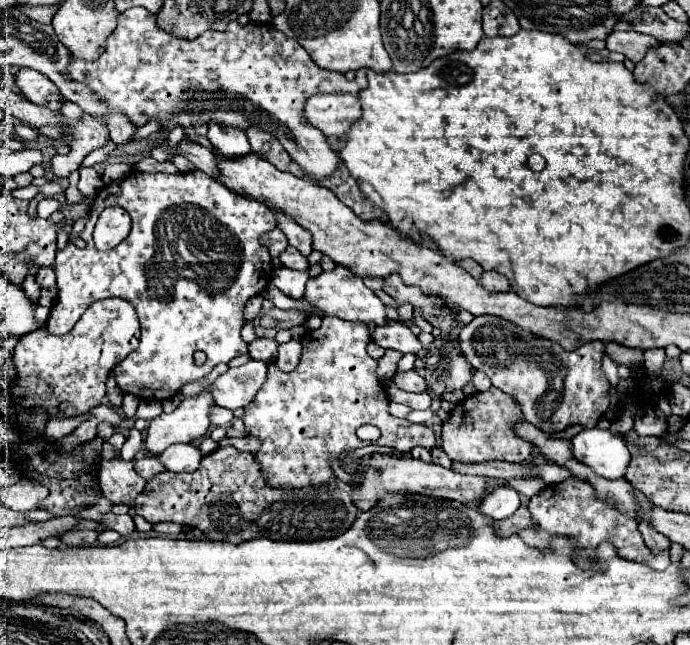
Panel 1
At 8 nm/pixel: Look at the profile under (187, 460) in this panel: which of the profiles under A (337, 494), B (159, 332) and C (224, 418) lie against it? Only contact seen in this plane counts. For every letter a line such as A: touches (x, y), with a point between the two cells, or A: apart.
A: touches (186, 471)
B: apart
C: apart

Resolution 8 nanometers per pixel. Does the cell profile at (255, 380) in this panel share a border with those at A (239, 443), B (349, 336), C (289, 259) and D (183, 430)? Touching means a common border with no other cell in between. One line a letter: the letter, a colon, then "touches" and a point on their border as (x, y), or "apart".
A: apart
B: touches (260, 387)
C: apart
D: touches (212, 395)

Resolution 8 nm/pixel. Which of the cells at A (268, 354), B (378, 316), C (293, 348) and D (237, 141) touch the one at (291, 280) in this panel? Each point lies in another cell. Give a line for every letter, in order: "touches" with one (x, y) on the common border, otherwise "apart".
A: apart
B: touches (305, 288)
C: apart
D: apart

